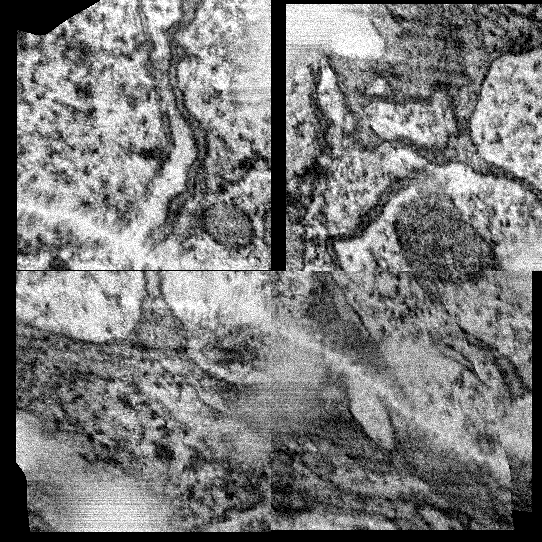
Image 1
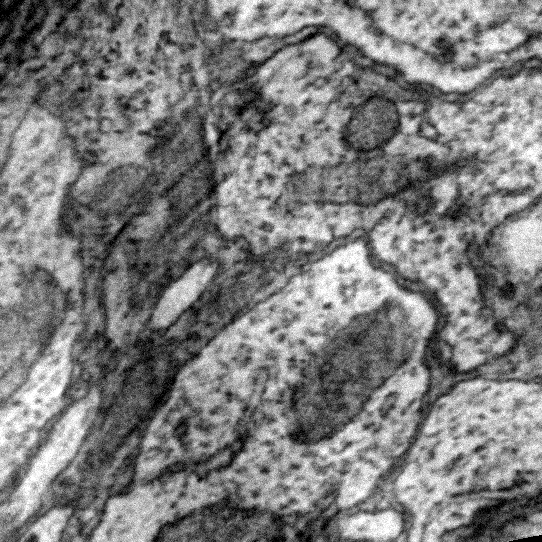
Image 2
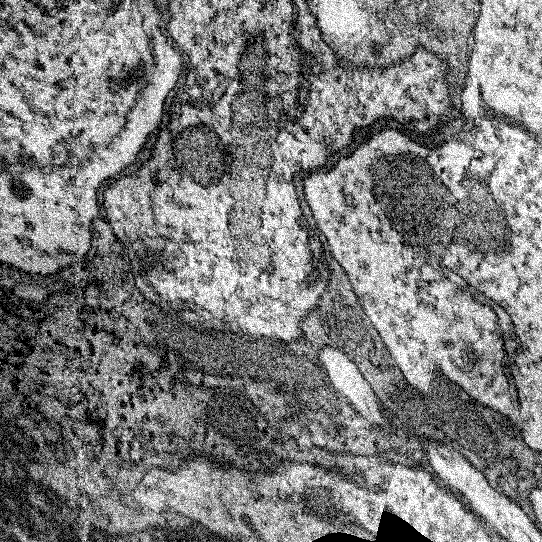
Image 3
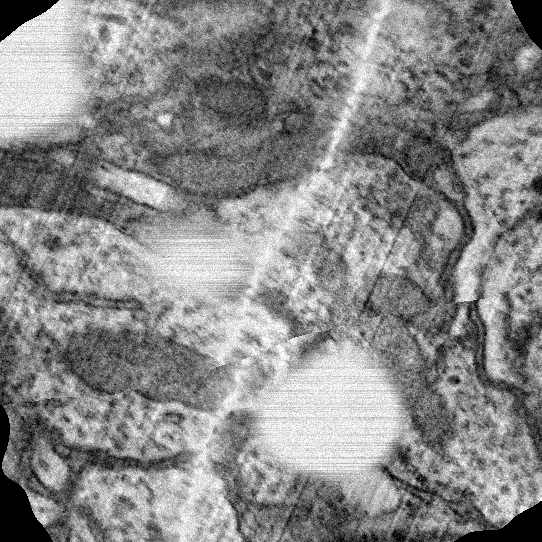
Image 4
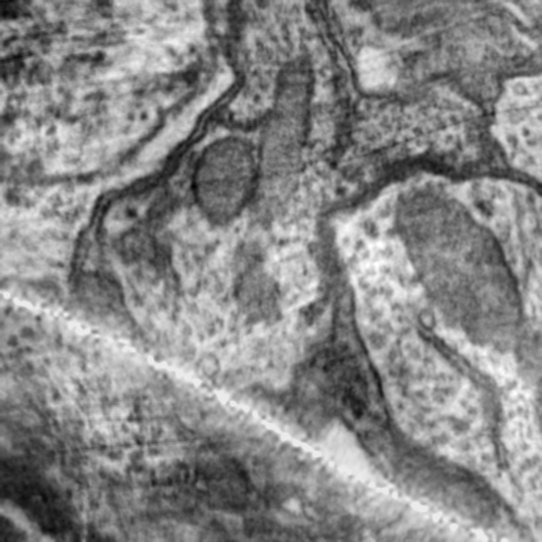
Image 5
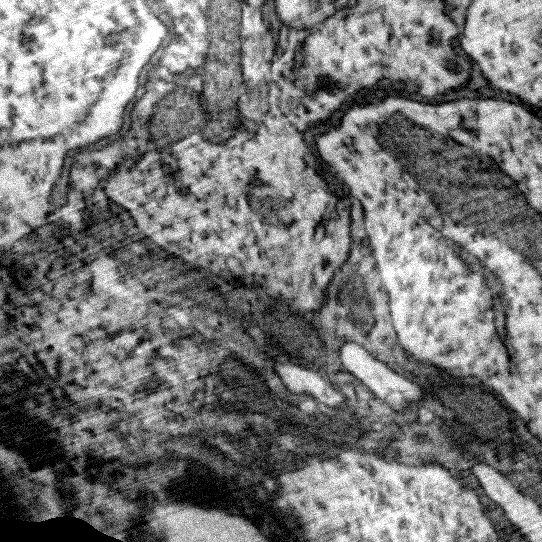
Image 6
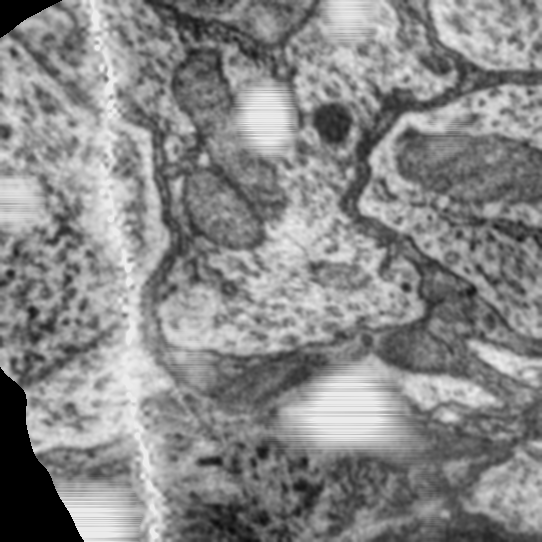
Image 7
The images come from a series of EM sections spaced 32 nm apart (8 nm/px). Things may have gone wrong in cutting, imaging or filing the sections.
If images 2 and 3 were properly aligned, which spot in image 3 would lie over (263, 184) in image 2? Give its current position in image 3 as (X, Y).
(243, 279)

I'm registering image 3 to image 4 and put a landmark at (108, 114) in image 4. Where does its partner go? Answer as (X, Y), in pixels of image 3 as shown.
(351, 473)

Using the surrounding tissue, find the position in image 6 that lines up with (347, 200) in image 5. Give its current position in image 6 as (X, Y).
(315, 120)

